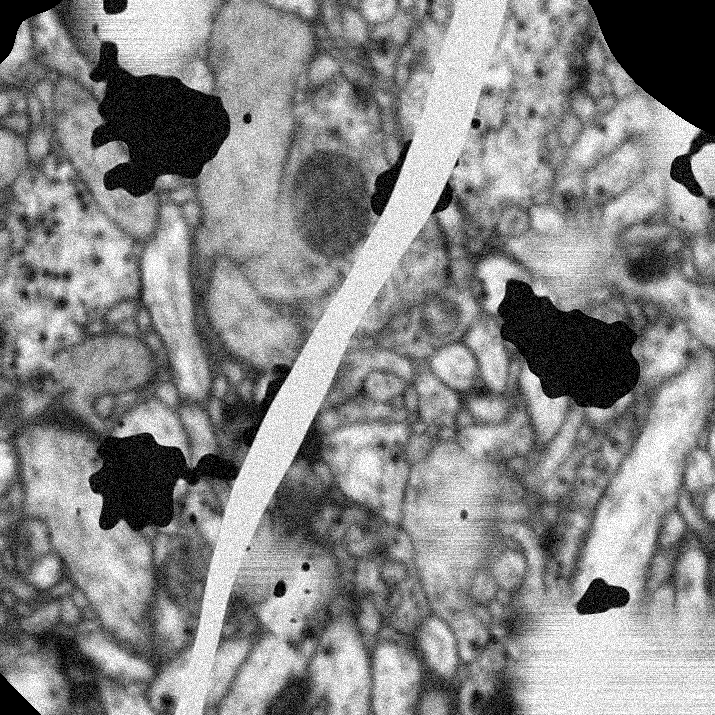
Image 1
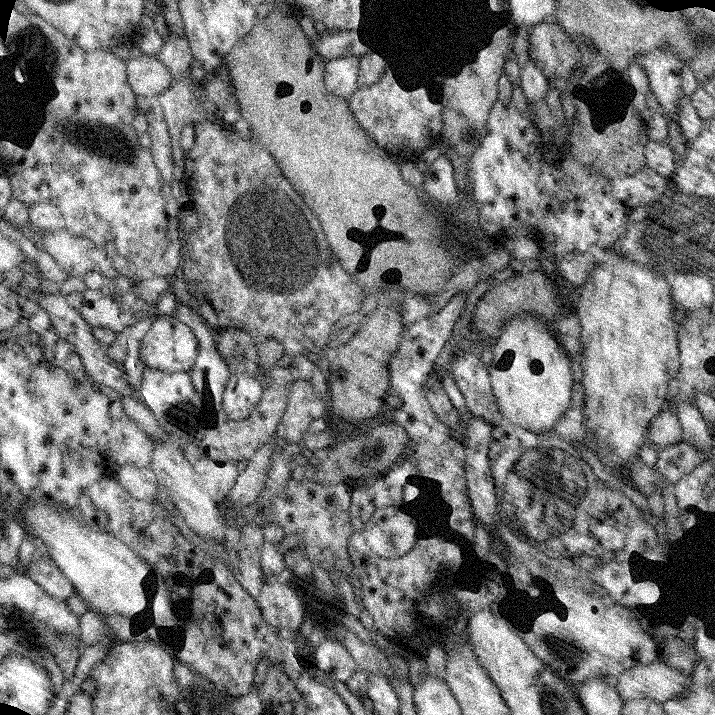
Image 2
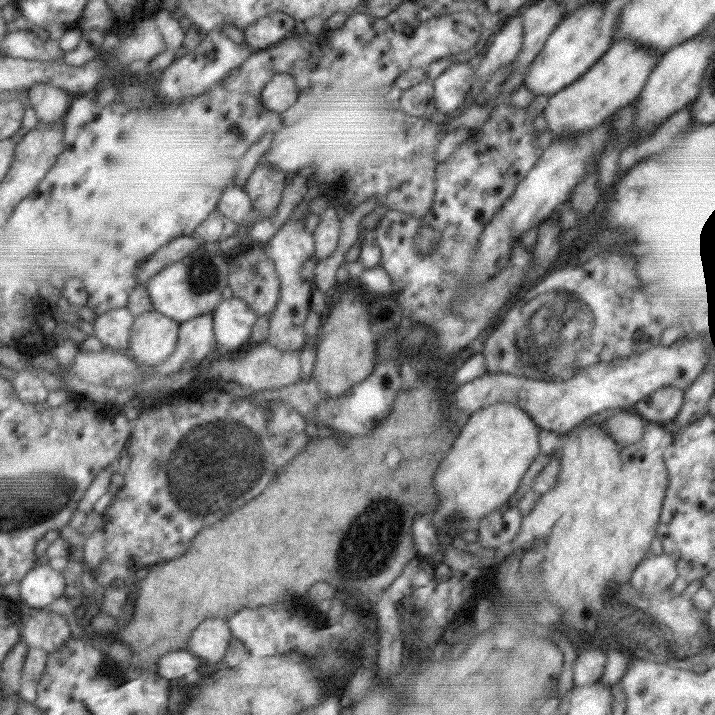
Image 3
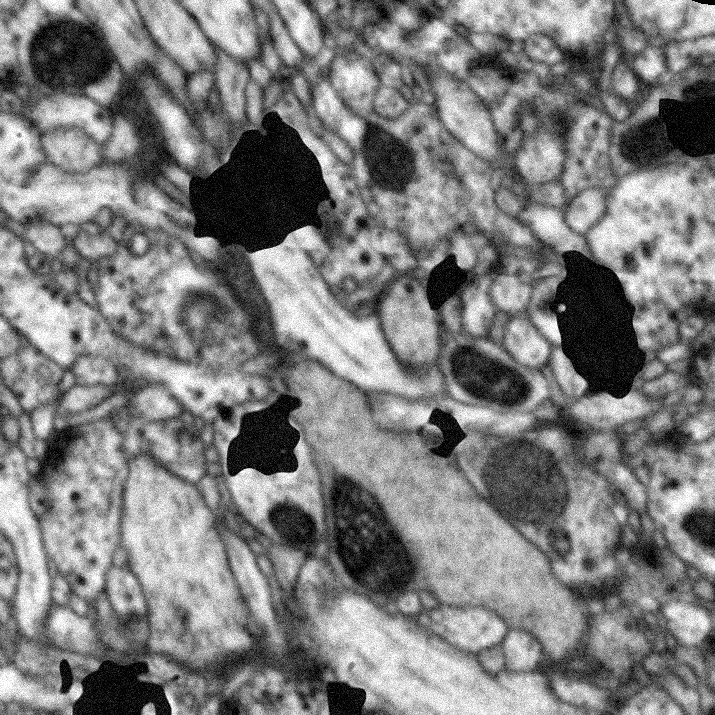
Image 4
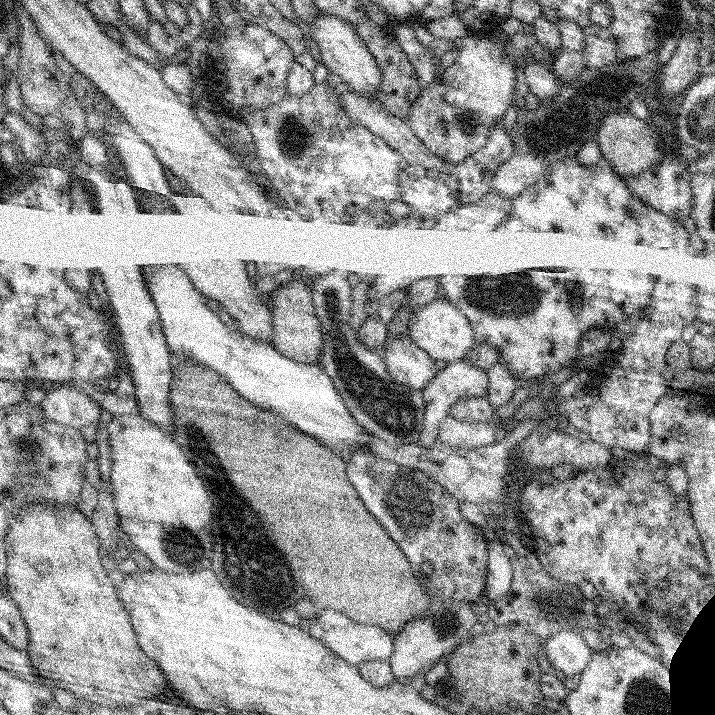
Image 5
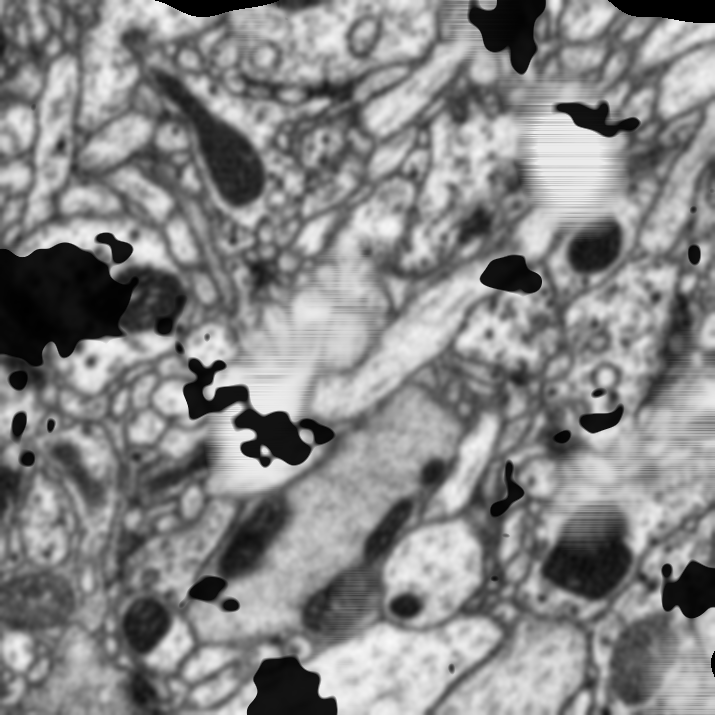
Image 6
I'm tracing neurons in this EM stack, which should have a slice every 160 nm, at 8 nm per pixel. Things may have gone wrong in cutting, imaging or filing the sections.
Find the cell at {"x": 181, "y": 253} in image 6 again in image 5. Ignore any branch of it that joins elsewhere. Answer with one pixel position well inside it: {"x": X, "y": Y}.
{"x": 471, "y": 223}

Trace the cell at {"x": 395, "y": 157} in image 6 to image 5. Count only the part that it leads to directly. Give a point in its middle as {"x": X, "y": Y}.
{"x": 361, "y": 109}

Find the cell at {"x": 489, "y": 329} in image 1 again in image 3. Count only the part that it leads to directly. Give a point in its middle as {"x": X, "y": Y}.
{"x": 196, "y": 337}

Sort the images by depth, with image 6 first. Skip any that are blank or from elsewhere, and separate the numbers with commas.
6, 5, 4, 3, 2, 1

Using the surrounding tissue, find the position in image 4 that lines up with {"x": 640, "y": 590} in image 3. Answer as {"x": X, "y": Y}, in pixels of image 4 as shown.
{"x": 130, "y": 590}

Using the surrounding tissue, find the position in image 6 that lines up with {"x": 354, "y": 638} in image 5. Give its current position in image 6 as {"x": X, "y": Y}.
{"x": 235, "y": 663}

